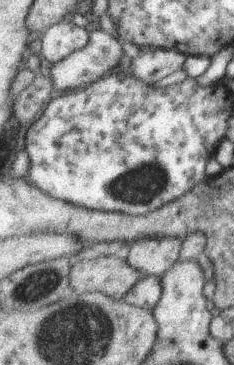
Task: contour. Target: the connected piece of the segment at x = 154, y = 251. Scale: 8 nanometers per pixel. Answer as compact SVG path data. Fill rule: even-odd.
M142 237L129 246L128 261L146 275L160 277L181 258L183 240L180 237Z

